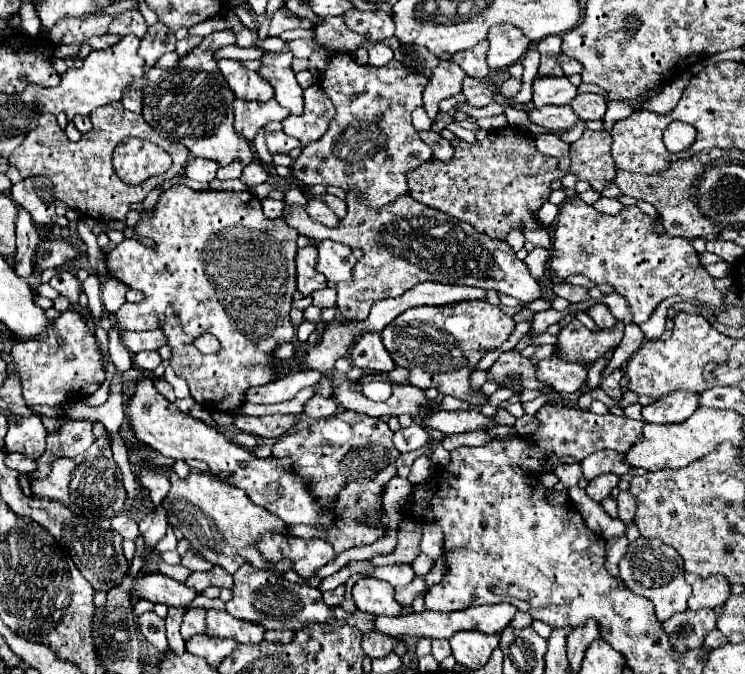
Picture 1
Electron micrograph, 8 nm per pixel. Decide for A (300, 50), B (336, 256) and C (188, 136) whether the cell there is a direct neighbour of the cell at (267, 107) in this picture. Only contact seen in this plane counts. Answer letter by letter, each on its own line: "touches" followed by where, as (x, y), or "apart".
A: apart
B: apart
C: touches (233, 125)

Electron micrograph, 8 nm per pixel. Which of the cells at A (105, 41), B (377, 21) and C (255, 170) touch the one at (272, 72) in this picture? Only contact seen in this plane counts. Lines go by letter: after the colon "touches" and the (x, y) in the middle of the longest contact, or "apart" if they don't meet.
A: apart
B: apart
C: apart

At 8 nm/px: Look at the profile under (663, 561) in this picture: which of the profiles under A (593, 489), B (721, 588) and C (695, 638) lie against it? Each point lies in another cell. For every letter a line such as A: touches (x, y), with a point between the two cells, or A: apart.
A: apart
B: touches (690, 587)
C: touches (674, 614)

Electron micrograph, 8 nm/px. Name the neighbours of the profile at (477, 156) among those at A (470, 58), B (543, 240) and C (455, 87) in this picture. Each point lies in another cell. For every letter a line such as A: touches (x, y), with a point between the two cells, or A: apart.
A: apart
B: touches (532, 229)
C: apart

